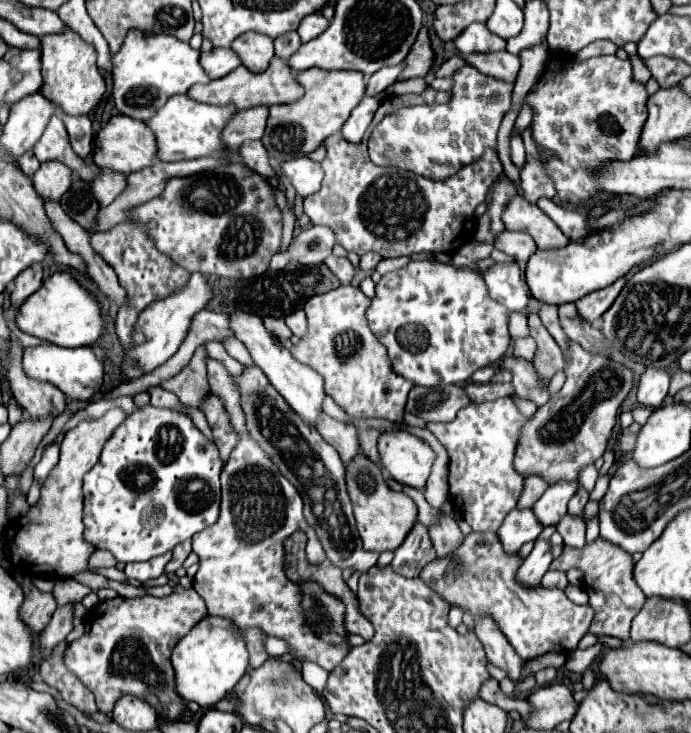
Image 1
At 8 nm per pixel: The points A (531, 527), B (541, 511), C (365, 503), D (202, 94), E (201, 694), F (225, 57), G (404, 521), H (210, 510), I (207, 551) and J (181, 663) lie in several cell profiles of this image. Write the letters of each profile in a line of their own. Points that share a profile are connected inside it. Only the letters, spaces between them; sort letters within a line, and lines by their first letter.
A
B
C G
D
E J
F
H
I

